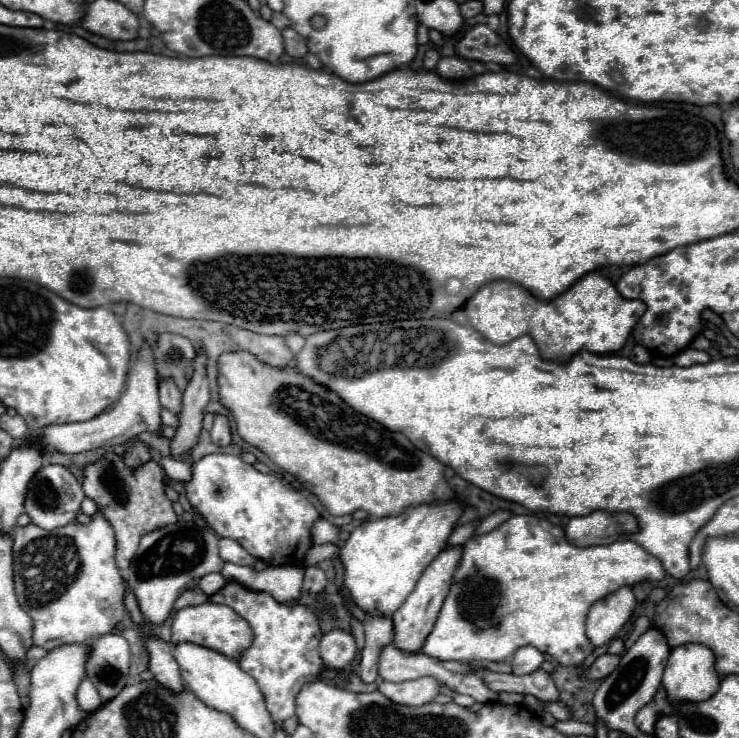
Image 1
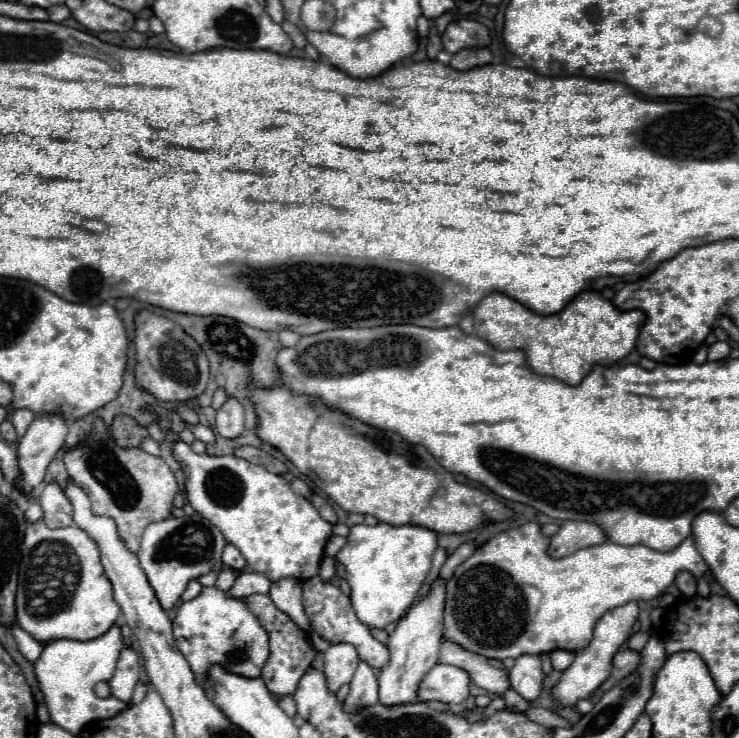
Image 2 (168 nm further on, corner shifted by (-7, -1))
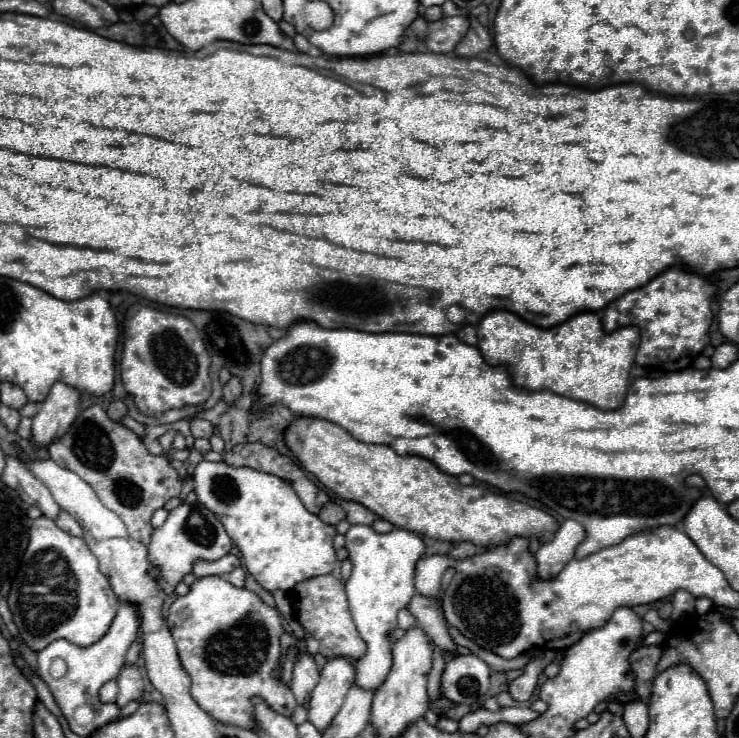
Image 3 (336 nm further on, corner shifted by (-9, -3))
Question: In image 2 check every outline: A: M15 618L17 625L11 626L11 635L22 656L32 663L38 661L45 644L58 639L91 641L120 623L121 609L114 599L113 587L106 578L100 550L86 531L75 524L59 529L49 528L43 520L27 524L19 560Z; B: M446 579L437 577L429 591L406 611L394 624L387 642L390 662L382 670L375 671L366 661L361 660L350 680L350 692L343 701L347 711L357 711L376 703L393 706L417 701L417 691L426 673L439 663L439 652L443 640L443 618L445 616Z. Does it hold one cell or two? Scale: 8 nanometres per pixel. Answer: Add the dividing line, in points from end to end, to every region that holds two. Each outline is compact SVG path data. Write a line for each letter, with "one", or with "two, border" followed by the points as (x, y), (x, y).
A: two, border (16, 625), (19, 625), (36, 640), (44, 644)
B: two, border (378, 671), (376, 677), (379, 701)

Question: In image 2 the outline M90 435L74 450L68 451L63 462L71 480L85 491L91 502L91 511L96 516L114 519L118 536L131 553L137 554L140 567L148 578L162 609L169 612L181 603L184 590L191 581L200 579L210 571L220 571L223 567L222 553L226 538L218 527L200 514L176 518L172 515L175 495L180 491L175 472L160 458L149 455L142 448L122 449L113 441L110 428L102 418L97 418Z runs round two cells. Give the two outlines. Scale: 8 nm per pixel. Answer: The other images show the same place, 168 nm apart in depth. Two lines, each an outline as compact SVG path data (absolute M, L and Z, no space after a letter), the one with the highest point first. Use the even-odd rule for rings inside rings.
M102 418L95 420L89 434L78 447L66 453L63 462L71 480L88 495L93 514L114 519L121 541L125 543L128 551L138 554L146 527L150 523L165 521L173 516L172 509L175 507L172 504L175 495L180 491L175 472L160 456L149 455L142 448L122 449L113 441L110 428L107 428Z
M200 514L182 518L172 516L168 520L150 523L146 527L137 554L138 562L164 611L169 612L178 607L184 590L191 581L200 579L210 571L222 569L221 557L225 545L226 538L220 529Z

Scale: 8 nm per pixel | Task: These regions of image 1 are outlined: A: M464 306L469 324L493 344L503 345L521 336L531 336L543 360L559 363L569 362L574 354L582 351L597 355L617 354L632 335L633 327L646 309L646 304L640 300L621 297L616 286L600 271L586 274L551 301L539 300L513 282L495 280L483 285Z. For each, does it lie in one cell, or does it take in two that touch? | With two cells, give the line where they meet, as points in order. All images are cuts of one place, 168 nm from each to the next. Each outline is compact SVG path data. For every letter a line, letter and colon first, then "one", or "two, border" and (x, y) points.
A: one

